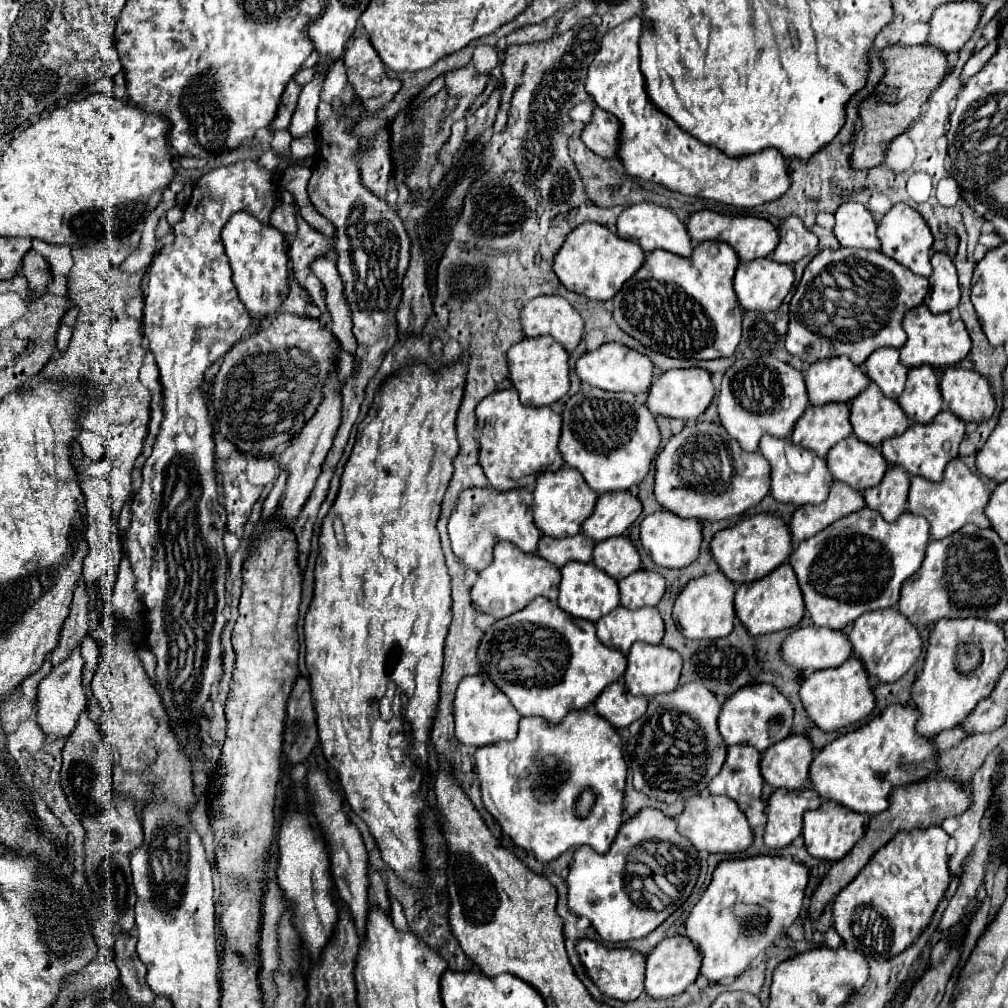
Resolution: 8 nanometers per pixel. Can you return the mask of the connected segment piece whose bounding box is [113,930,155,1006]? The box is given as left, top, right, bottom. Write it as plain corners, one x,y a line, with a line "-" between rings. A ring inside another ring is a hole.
113,930
115,936
115,960
121,972
121,986
125,988
125,992
129,994
131,1002
137,1006
147,1006
153,1002
155,994
149,990
147,982
145,982
145,974
147,974
147,966
139,960
137,952
135,952
135,934
123,934
119,930

